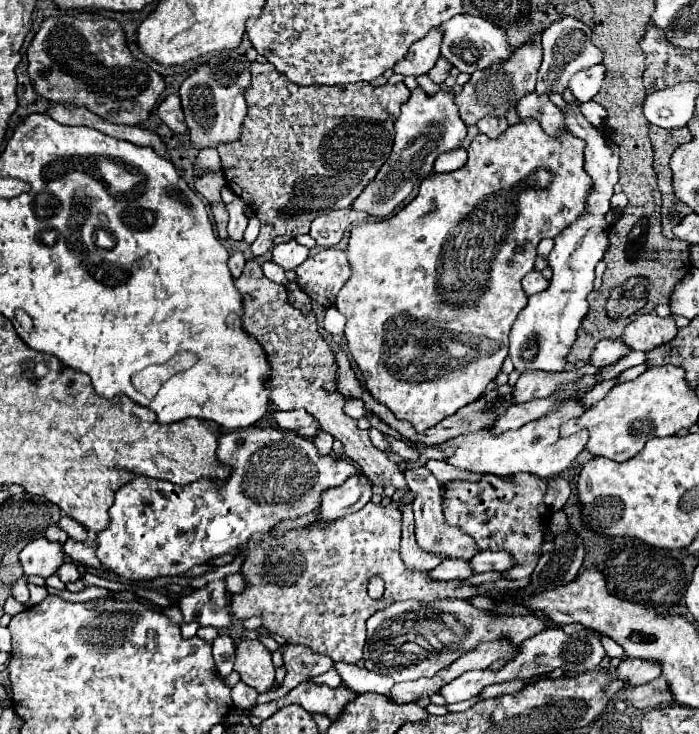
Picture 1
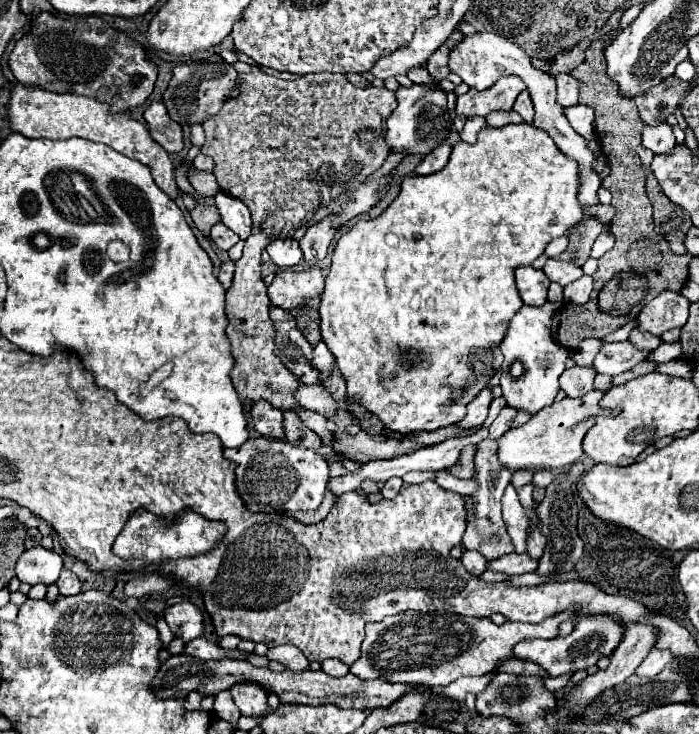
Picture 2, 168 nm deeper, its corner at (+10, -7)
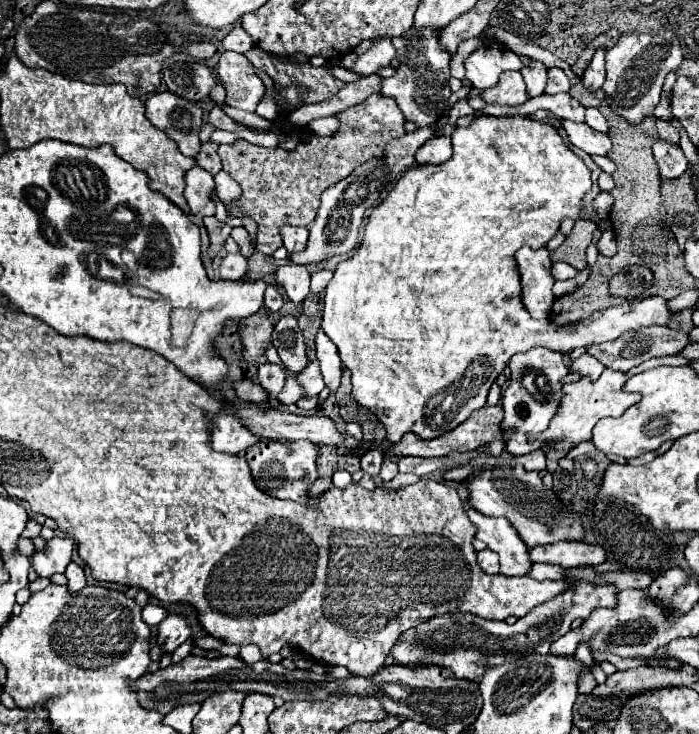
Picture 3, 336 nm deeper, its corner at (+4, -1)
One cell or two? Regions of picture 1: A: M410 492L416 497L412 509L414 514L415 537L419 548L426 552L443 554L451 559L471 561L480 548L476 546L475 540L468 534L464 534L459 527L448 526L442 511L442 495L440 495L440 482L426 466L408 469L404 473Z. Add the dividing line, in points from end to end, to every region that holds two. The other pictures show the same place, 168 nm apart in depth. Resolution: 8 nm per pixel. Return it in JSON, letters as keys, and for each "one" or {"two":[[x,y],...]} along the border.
{"A":"one"}

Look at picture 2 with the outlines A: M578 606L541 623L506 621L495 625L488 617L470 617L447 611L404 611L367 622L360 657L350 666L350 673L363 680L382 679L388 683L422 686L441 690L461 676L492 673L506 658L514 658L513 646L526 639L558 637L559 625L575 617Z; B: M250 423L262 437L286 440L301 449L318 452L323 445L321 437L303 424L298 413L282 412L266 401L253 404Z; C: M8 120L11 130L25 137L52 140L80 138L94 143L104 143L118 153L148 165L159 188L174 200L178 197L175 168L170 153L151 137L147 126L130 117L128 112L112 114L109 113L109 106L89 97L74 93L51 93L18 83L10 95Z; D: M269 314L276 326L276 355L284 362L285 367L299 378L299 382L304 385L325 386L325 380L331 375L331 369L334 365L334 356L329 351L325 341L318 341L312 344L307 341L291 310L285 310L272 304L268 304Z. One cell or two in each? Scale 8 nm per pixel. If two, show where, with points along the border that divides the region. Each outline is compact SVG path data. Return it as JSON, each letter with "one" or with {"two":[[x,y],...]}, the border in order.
{"A":"one","B":{"two":[[283,412],[283,426],[285,439]]},"C":"one","D":{"two":[[314,344],[310,362],[320,372],[320,377],[324,380]]}}

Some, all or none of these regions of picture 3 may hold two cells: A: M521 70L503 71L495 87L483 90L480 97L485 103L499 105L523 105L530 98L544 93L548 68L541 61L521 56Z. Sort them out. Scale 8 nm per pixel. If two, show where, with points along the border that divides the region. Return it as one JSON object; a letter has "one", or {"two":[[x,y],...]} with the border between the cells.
{"A":{"two":[[520,70],[526,91],[530,97]]}}

